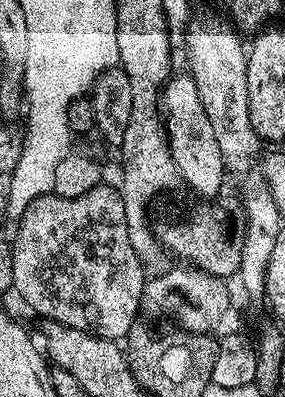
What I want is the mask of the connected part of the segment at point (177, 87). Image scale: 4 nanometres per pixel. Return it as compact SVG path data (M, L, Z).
M188 72L183 73L169 78L160 92L164 132L168 135L168 147L183 185L188 185L194 193L201 194L201 199L212 200L217 197L215 194L223 188L224 178L226 179L222 152L218 149L214 127L206 117L206 108L202 108L202 100L198 100L198 88L192 75Z

